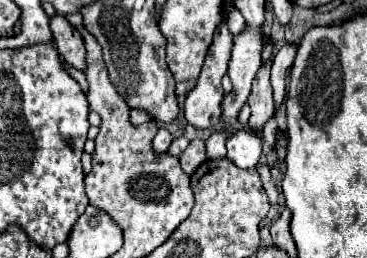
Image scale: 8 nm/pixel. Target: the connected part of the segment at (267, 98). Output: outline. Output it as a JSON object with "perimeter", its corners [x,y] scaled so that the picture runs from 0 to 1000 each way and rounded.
{"perimeter":[[[738,233],[711,248],[689,341],[678,364],[678,411],[684,411],[684,457],[678,457],[678,496],[711,504],[717,481],[749,450],[749,403],[744,403],[744,364],[738,364],[738,318],[733,318],[733,271],[738,271]]]}

